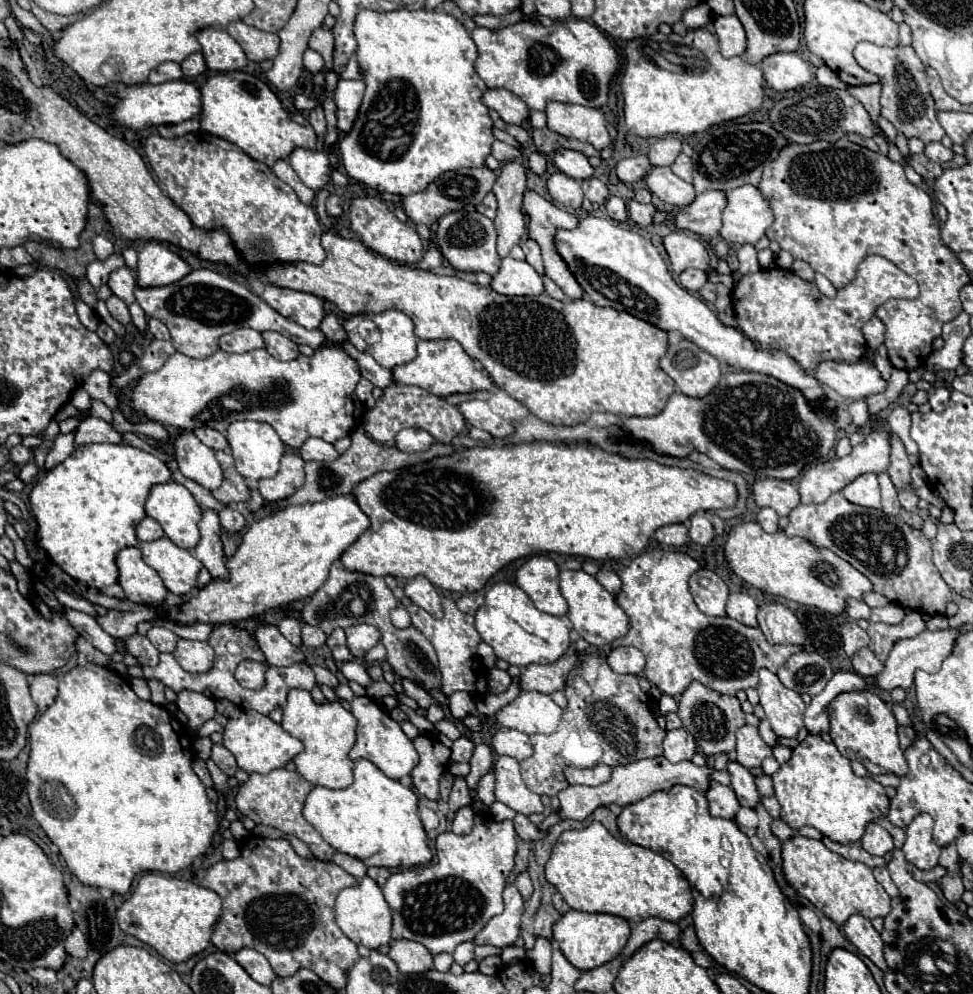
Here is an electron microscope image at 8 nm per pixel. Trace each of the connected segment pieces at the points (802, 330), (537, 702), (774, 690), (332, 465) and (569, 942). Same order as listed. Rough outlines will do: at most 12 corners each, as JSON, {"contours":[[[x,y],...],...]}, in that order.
{"contours":[[[880,255],[824,297],[772,267],[734,287],[738,327],[806,371],[866,355],[862,325],[918,283]],[[522,691],[492,719],[526,735],[554,733],[562,709]],[[760,671],[760,705],[778,737],[796,737],[802,697]],[[358,425],[350,449],[330,463],[306,463],[306,481],[286,505],[350,493],[378,471],[452,453],[434,443],[404,453]],[[564,913],[552,927],[564,957],[580,971],[620,955],[626,919]]]}

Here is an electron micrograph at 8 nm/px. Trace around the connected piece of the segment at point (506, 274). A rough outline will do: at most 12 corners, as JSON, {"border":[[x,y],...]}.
{"border":[[502,259],[492,277],[500,295],[542,295],[542,277],[526,261]]}

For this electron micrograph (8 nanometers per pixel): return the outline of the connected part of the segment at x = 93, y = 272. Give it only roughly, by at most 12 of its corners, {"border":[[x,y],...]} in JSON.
{"border":[[120,253],[104,261],[92,261],[86,277],[94,289],[108,281],[110,273],[124,263]]}

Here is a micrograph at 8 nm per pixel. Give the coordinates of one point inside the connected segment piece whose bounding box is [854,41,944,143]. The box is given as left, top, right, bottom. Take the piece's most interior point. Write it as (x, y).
(906, 102)

